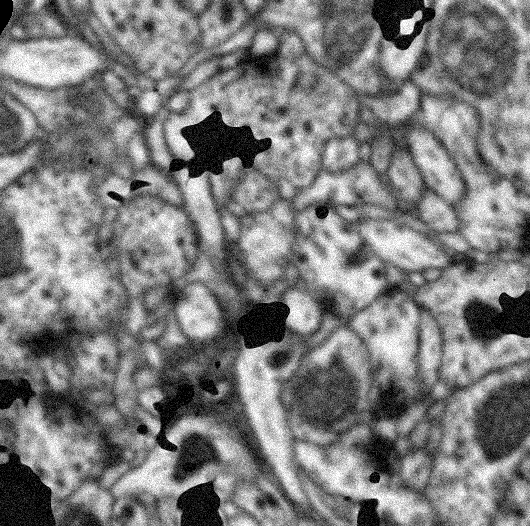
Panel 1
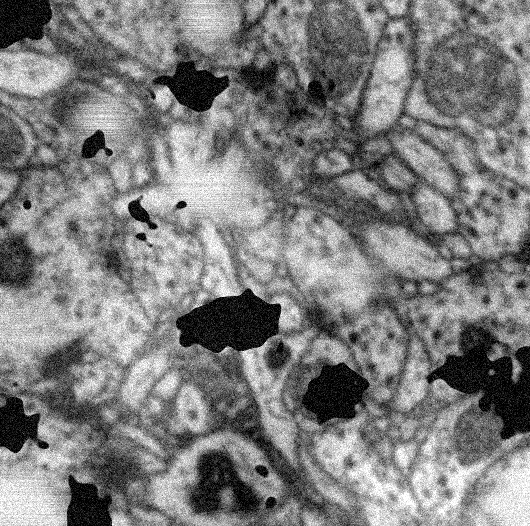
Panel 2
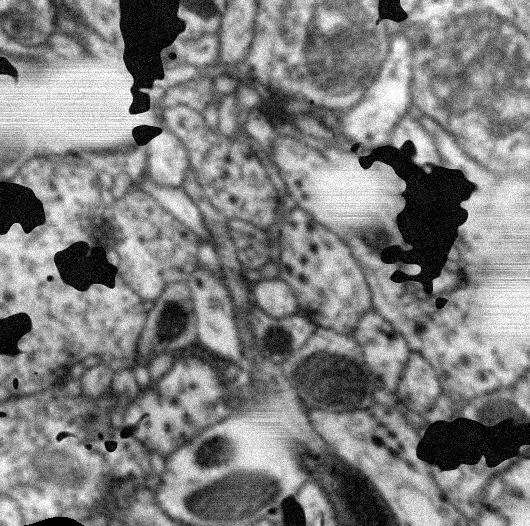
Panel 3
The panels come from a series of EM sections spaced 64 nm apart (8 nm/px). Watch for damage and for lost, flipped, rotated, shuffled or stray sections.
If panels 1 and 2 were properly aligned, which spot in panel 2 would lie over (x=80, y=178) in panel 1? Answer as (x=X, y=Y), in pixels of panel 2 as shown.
(x=83, y=190)

